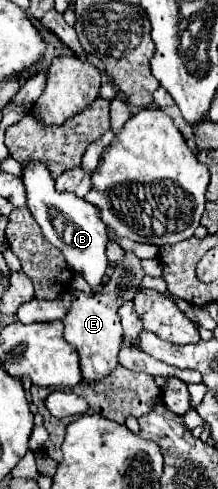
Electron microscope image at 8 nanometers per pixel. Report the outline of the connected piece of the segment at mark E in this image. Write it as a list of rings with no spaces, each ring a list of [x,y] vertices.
[[[127,252],[127,258],[123,262],[115,264],[115,272],[111,274],[109,282],[105,288],[99,290],[97,296],[87,296],[83,292],[71,290],[73,292],[73,306],[69,314],[65,316],[65,340],[77,348],[79,360],[81,360],[81,374],[83,374],[83,384],[93,384],[109,372],[113,372],[119,364],[117,354],[123,346],[123,332],[121,332],[121,322],[117,316],[117,309],[125,301],[133,300],[133,296],[139,292],[139,284],[145,272],[139,266],[139,258],[131,252]]]

